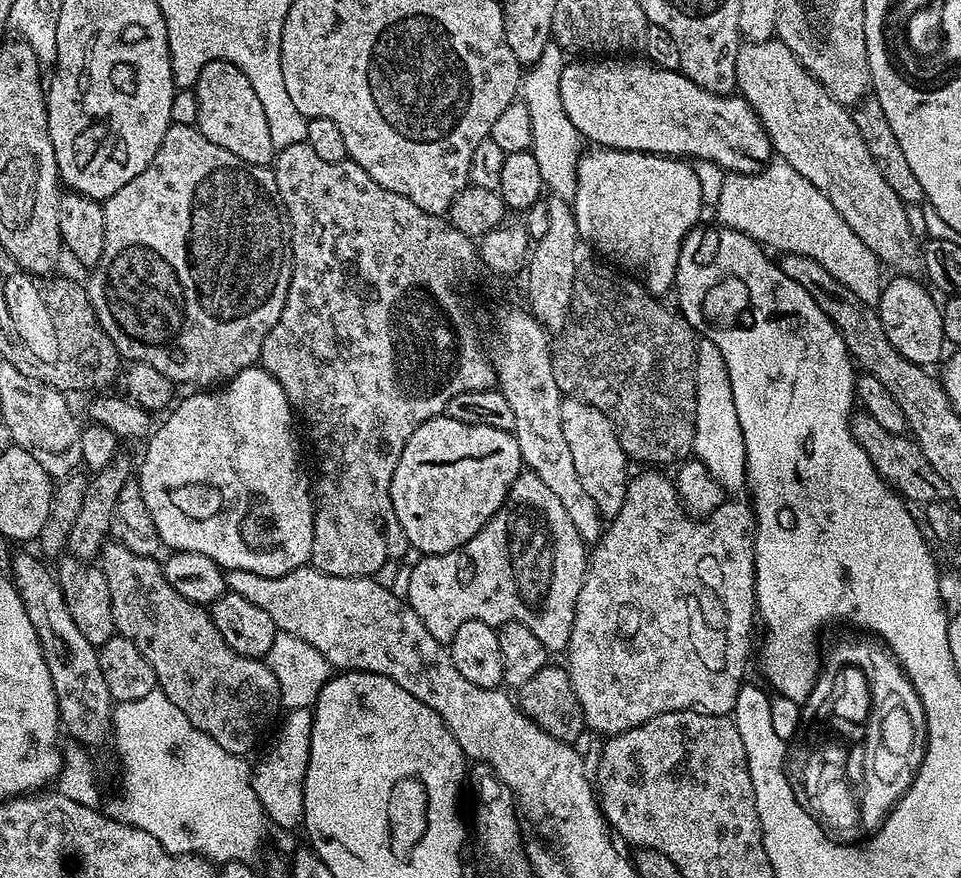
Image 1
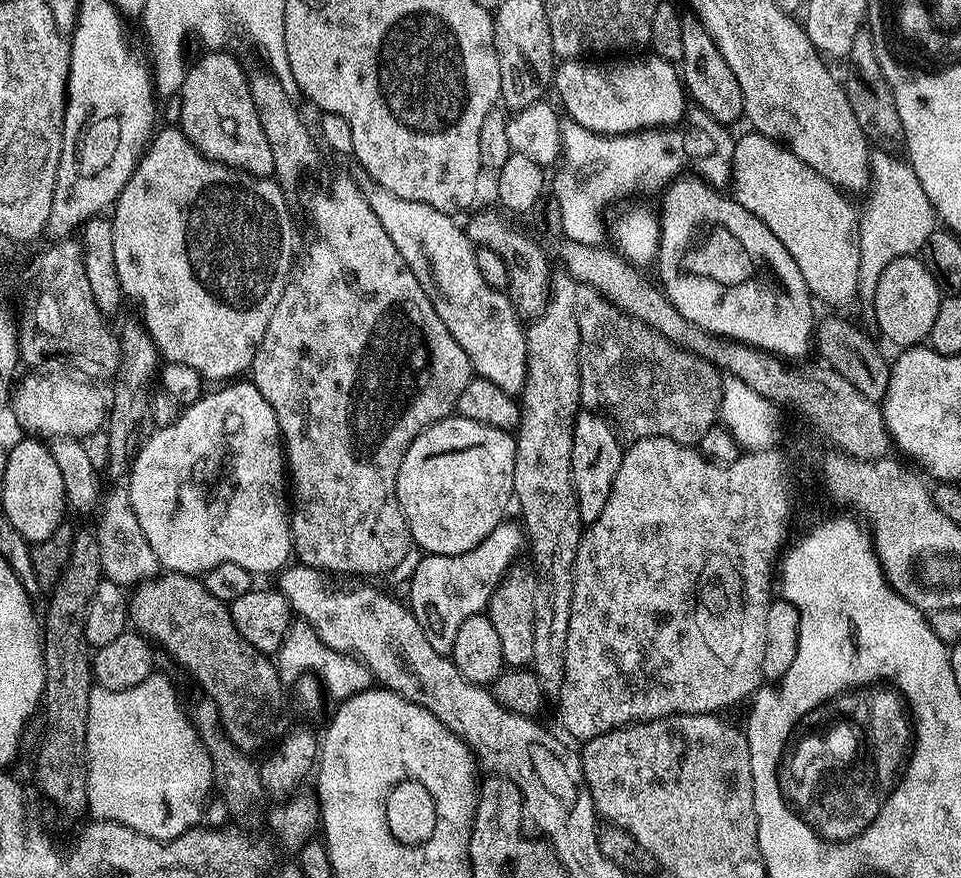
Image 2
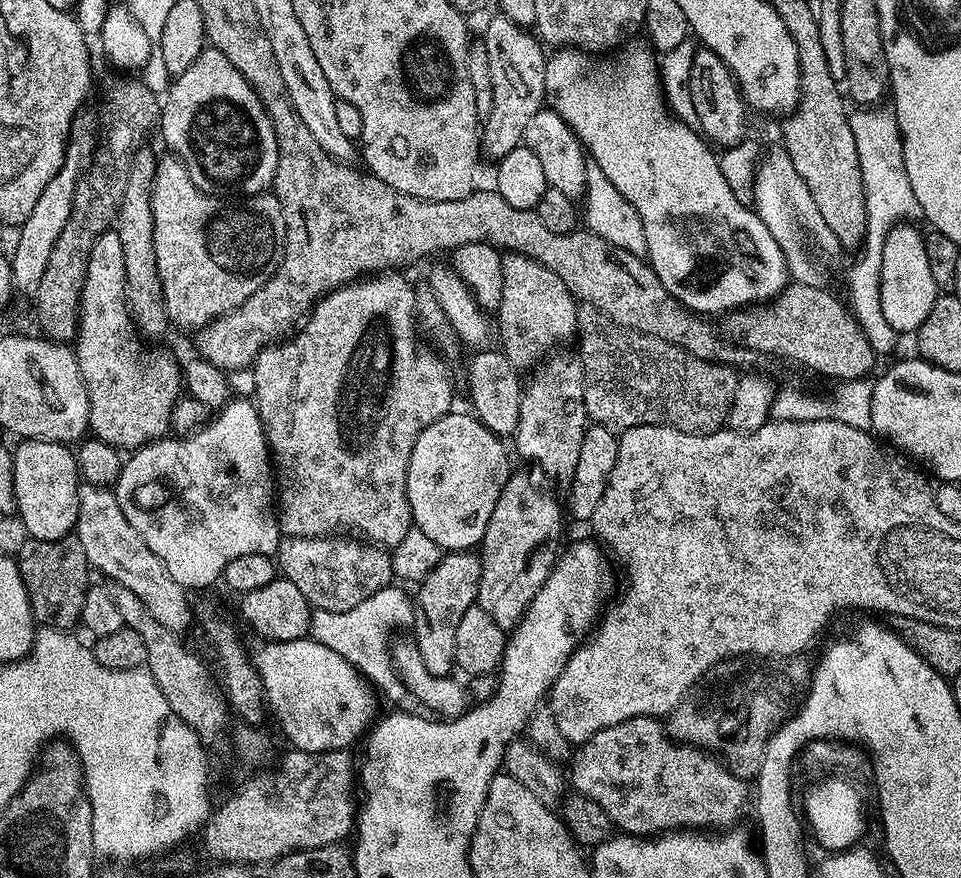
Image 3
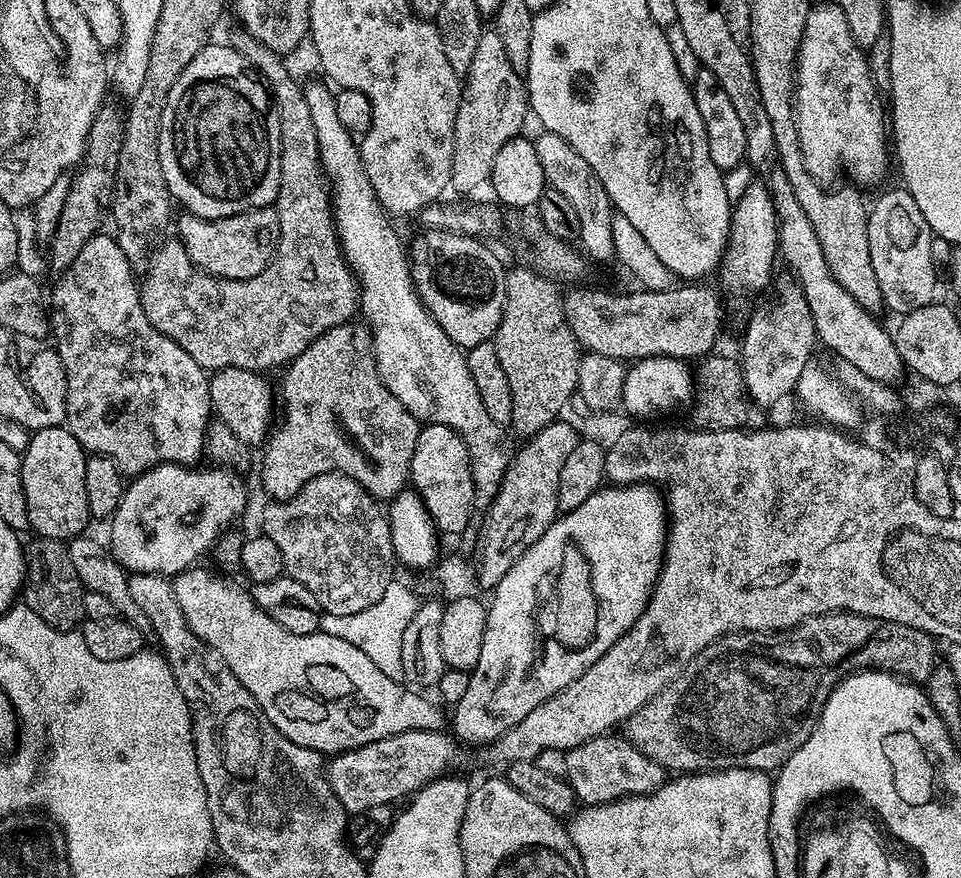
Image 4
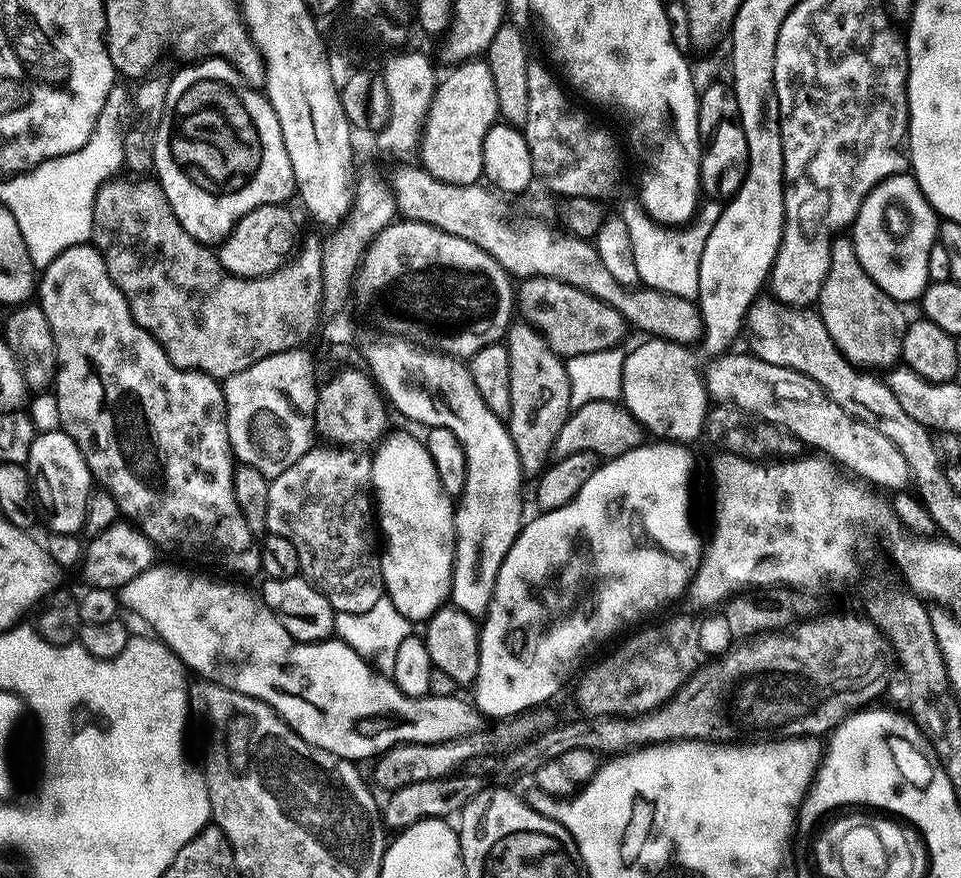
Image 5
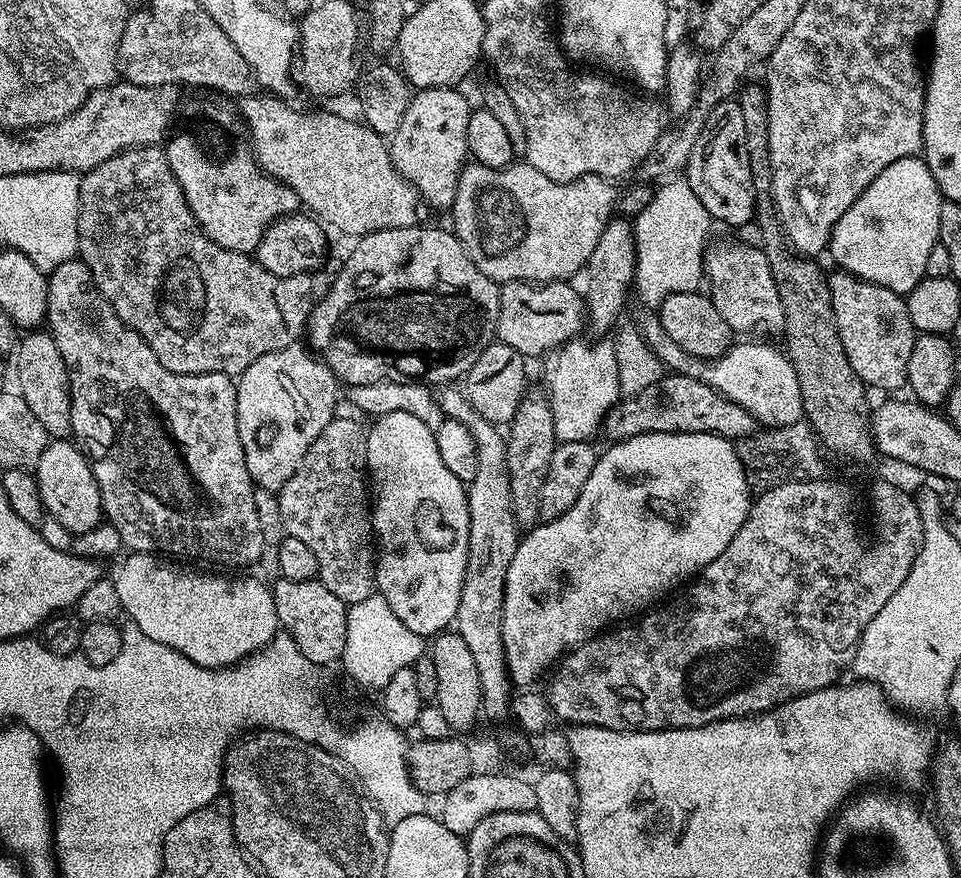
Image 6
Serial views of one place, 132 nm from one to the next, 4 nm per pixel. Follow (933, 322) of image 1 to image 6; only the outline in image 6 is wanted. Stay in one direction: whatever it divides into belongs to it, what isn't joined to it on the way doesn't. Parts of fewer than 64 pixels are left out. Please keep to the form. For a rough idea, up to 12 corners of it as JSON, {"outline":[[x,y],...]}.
{"outline":[[920,156],[890,162],[838,218],[837,269],[907,294],[940,238]]}

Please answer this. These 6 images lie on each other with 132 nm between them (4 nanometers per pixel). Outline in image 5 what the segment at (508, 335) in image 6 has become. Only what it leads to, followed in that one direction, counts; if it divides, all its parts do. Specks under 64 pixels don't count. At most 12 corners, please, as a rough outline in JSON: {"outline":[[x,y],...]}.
{"outline":[[545,276],[518,284],[518,312],[561,358],[617,347],[626,322]]}

